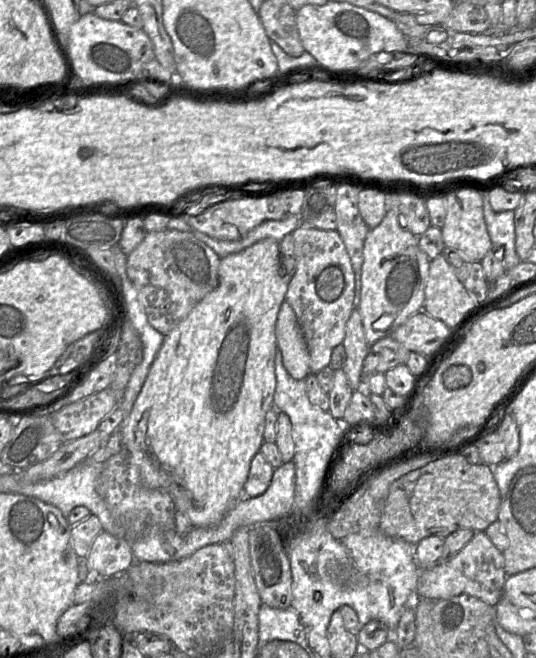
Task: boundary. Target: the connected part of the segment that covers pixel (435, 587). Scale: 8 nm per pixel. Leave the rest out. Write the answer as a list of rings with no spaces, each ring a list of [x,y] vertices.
[[[480,531],[475,532],[473,538],[451,559],[440,561],[431,568],[421,569],[416,595],[439,600],[467,594],[496,606],[502,597],[506,577],[503,553],[495,547],[485,532]]]

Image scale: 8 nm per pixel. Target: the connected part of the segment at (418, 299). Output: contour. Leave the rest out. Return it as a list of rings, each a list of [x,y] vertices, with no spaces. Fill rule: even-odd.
[[[388,210],[382,222],[370,229],[365,241],[362,264],[362,289],[358,310],[368,346],[388,337],[410,316],[421,311],[425,298],[425,286],[429,275],[430,259],[420,249],[418,238],[403,229],[394,211]],[[386,316],[391,325],[385,330],[375,330],[373,323]]]

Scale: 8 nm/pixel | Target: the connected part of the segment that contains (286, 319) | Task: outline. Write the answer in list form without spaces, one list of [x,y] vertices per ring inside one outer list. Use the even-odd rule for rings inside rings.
[[[287,300],[283,301],[278,313],[276,339],[287,372],[296,380],[306,379],[311,373],[310,353],[296,314]]]

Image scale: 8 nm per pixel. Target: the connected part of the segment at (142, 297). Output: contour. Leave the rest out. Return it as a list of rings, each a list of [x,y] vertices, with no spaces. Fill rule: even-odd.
[[[148,232],[127,256],[127,275],[151,326],[167,335],[182,322],[217,287],[220,260],[214,250],[189,232]]]

